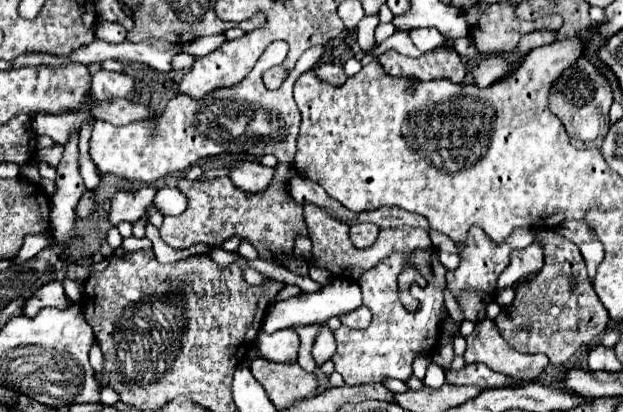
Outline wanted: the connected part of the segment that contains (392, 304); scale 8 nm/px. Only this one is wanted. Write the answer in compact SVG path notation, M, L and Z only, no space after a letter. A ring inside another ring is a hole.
M426 249L412 253L410 257L404 255L390 255L382 259L376 267L366 271L358 281L364 297L364 305L372 311L372 321L366 329L348 329L340 327L334 337L338 349L332 357L336 371L344 377L346 385L362 385L362 383L380 383L384 377L394 377L406 381L412 375L412 361L418 355L434 353L438 345L438 319L444 311L444 289L446 289L446 269L438 259L436 249ZM404 267L414 267L420 273L430 273L430 285L426 285L424 301L414 313L408 313L402 303L398 301L396 279Z

